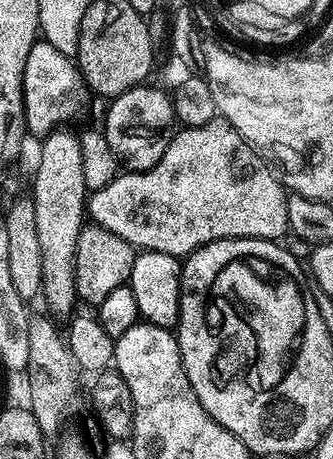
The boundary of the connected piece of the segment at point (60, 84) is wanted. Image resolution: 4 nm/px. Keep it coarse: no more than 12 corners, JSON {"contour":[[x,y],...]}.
{"contour":[[45,39],[24,65],[26,127],[44,139],[92,94],[75,58]]}

